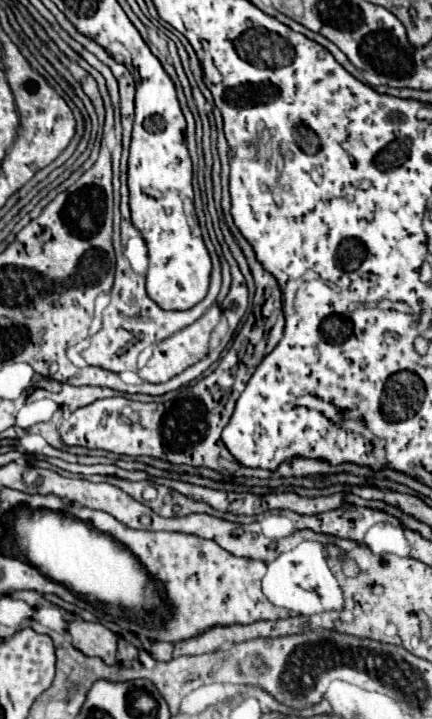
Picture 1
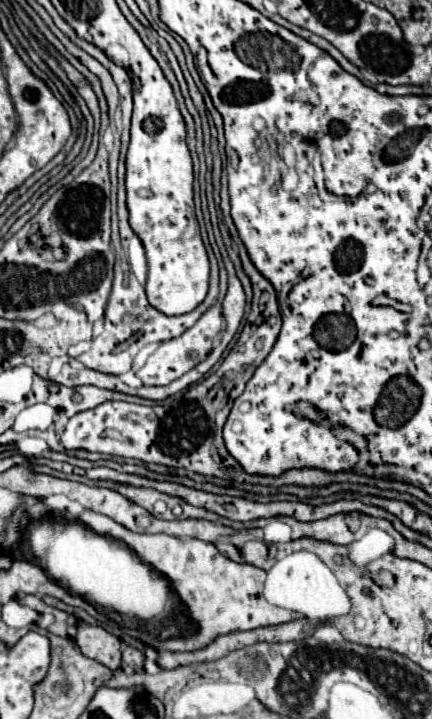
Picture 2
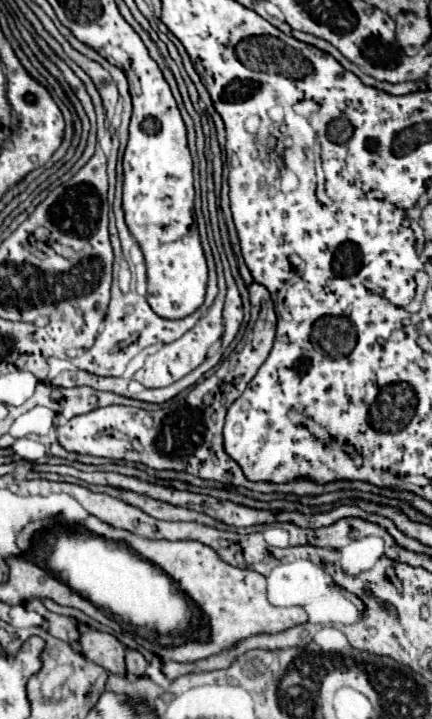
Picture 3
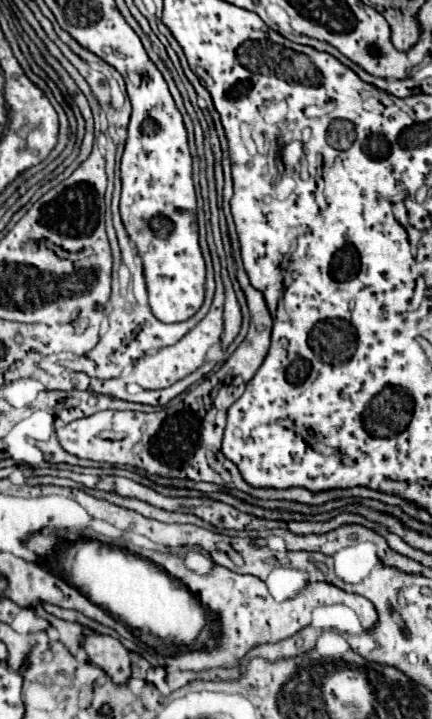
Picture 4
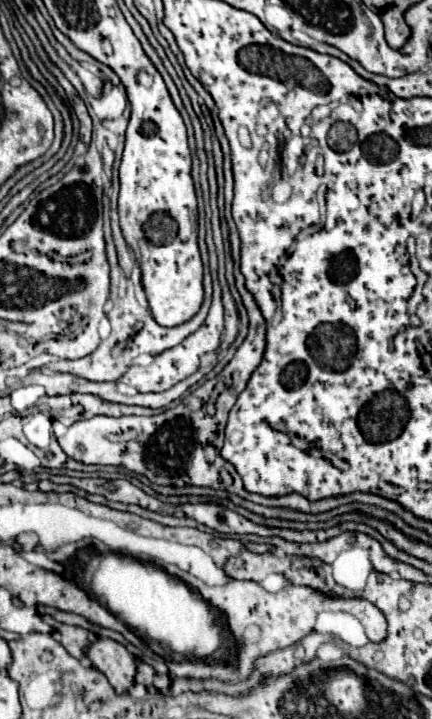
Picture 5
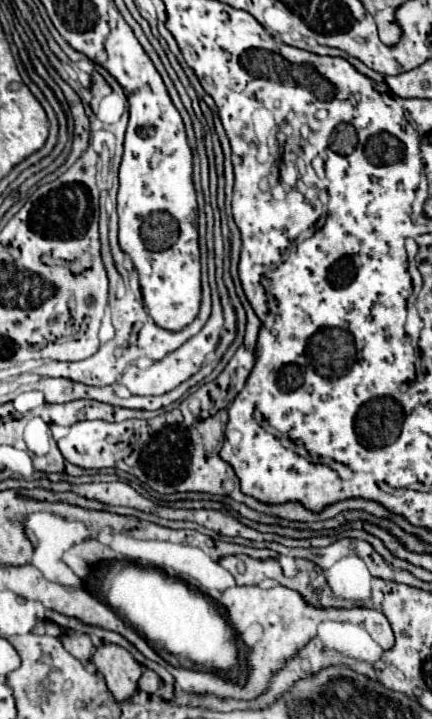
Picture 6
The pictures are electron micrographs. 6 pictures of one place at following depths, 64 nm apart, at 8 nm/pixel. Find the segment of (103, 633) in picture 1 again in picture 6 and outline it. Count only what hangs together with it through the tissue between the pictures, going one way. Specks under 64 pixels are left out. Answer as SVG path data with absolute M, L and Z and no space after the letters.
M104 642L94 650L92 662L96 670L104 674L106 684L118 702L128 700L138 690L142 666L122 646Z

